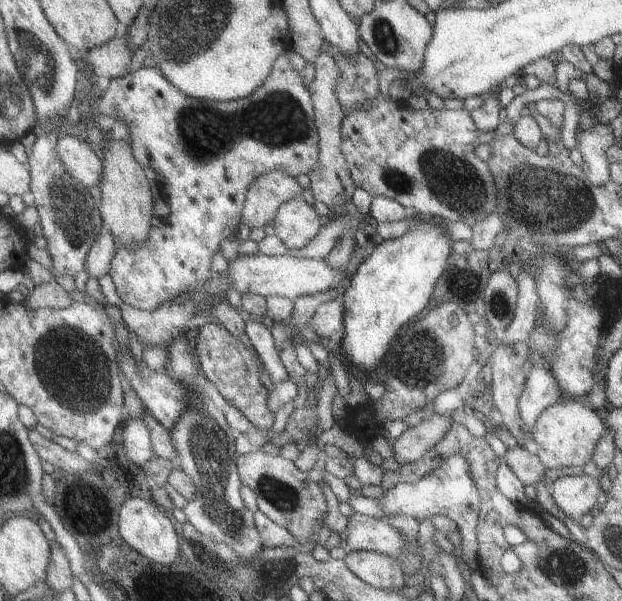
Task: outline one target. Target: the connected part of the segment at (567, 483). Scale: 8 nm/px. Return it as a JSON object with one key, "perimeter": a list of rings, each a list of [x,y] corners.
{"perimeter":[[[587,473],[562,476],[550,486],[551,497],[560,512],[579,521],[597,503],[601,479],[602,475],[594,478]]]}

